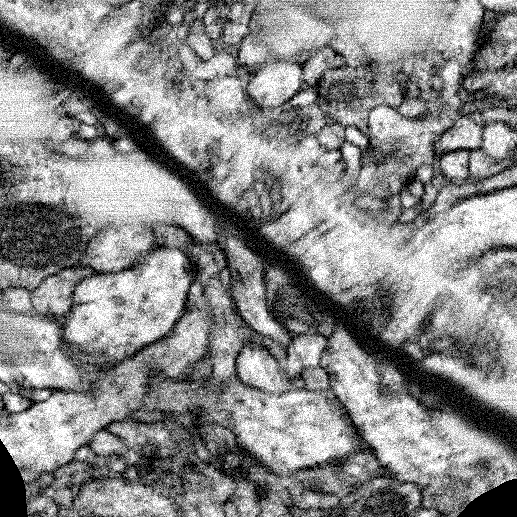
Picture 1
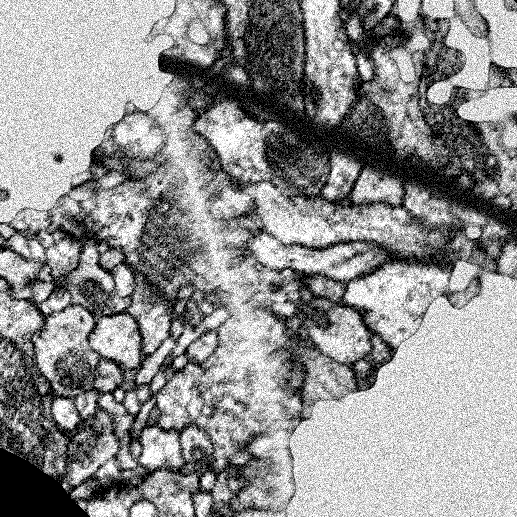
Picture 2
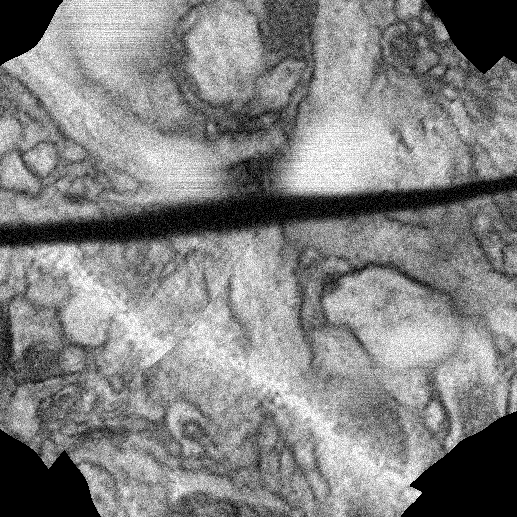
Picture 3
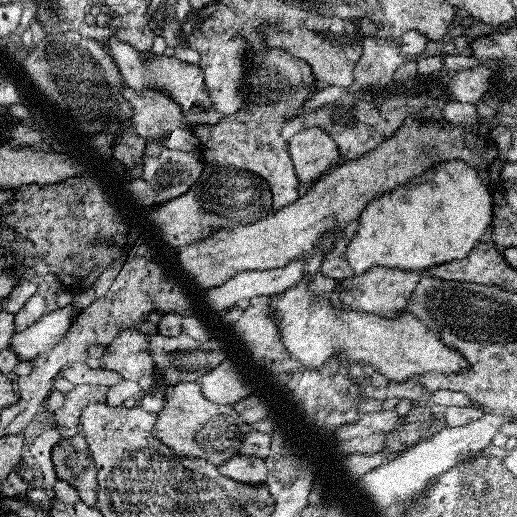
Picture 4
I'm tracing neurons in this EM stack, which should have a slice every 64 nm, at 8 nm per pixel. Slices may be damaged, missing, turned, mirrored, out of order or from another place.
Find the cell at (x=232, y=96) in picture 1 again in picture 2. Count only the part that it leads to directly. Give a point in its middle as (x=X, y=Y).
(x=168, y=222)

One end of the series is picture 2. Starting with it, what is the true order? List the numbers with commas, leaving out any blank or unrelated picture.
2, 4, 3, 1

